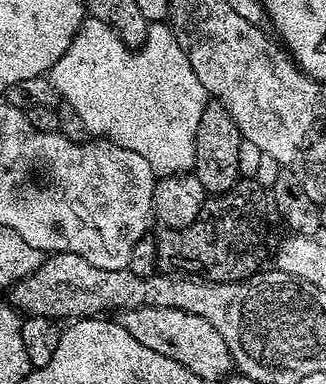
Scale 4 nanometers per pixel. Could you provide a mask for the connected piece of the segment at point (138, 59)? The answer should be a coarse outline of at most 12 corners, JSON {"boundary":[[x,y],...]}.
{"boundary":[[84,19],[49,79],[156,177],[194,169],[209,97],[170,23]]}

